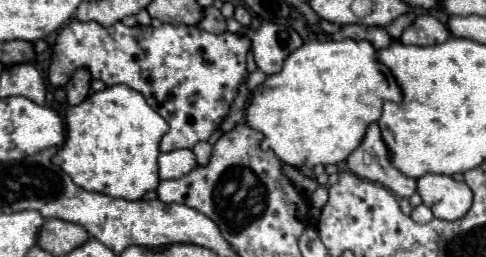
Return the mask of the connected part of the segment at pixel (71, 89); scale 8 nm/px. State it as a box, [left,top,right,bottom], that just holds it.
[66,67,92,105]

